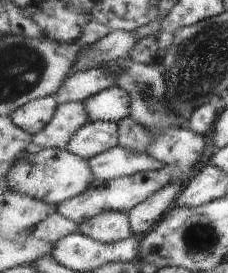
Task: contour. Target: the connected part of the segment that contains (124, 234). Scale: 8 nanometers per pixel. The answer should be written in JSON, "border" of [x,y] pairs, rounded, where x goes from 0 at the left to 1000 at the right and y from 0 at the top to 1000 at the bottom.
{"border":[[[474,777],[425,788],[399,810],[351,824],[351,850],[425,875],[425,886],[504,894],[583,872],[566,780]]]}

